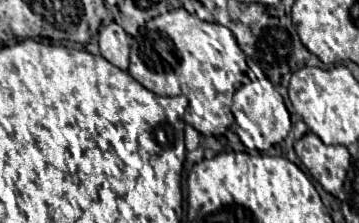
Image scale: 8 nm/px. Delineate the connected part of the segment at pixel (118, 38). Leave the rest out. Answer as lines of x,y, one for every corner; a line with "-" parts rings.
109,23
105,29
101,29
99,49
101,49
101,55
109,63
127,71
127,67
129,67
129,43
127,43
127,35
123,33
123,29
117,23

